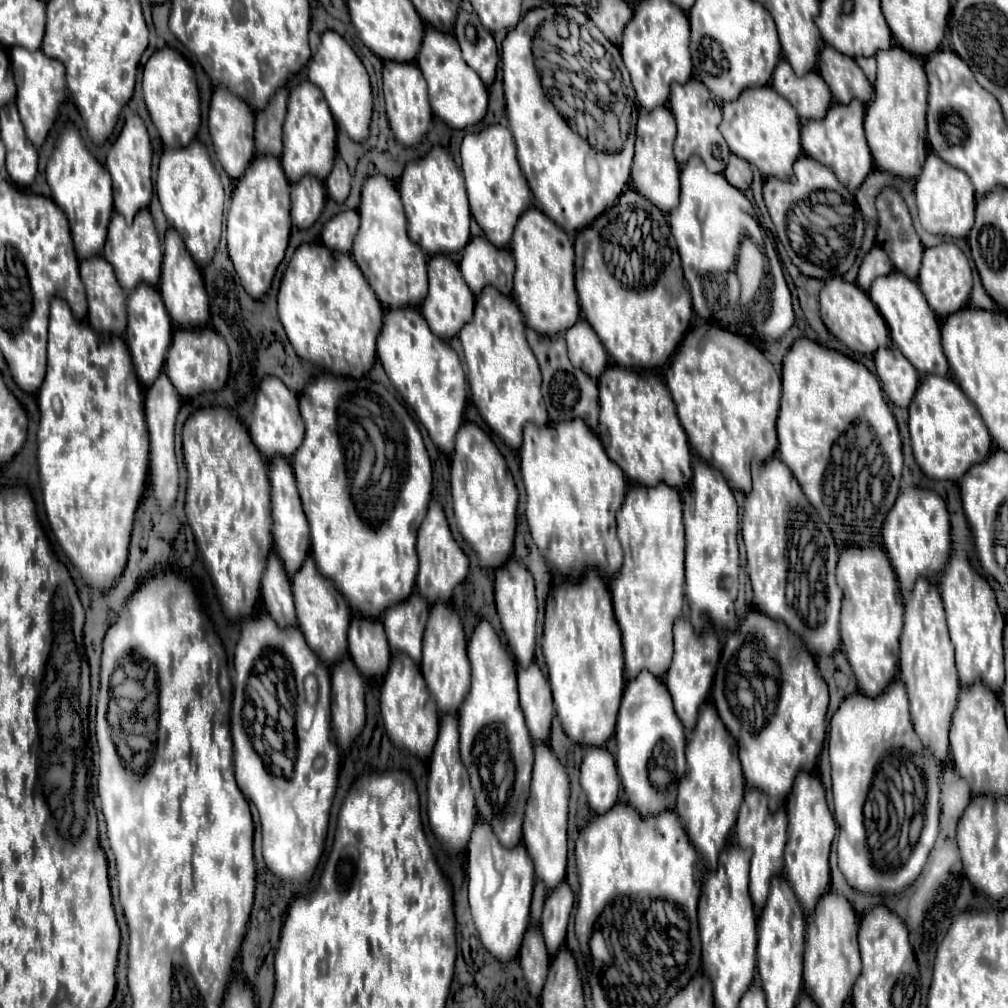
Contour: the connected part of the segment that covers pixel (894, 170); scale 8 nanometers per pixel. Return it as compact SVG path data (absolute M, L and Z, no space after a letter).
M902 47L876 53L878 77L874 83L874 99L866 107L866 137L874 167L902 179L916 179L926 161L926 101L928 79L924 65L918 57L910 55Z

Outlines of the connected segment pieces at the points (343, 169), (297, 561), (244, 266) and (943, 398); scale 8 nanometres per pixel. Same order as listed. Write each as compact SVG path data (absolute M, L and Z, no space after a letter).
M336 155L336 161L334 161L334 169L332 173L328 175L328 179L324 181L326 185L326 191L328 191L328 197L334 199L336 203L344 203L348 193L350 193L350 173L348 173L348 167L346 163L342 161L340 155Z
M274 457L270 463L270 487L272 487L272 535L274 535L274 549L280 557L288 577L292 577L304 563L304 559L310 555L310 533L308 533L308 521L304 517L300 497L296 491L296 479L292 473L292 467L286 459Z
M258 157L250 163L244 177L236 181L232 203L226 217L228 257L250 297L262 299L272 285L276 267L284 259L290 237L290 183L276 157Z
M926 375L920 381L910 405L910 441L918 467L930 479L960 481L966 469L988 457L992 441L978 409L964 397L964 391L950 377Z

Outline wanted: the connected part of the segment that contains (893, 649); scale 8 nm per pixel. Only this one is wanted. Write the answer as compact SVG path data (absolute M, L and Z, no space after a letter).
M870 543L866 547L846 549L836 567L836 579L844 593L842 599L842 647L858 689L866 697L878 697L894 681L900 655L900 633L904 625L904 599L896 581L896 573L886 553Z

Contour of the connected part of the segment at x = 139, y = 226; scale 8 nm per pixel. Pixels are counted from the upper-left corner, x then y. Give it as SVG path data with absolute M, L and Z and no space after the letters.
M142 209L134 217L134 223L130 227L124 223L124 219L118 213L112 215L110 227L108 227L108 239L104 245L104 259L114 267L116 279L120 281L120 287L126 293L132 293L132 289L138 283L156 287L156 283L160 281L162 247L160 247L160 239L158 239L158 233L156 233L156 227L148 209Z

